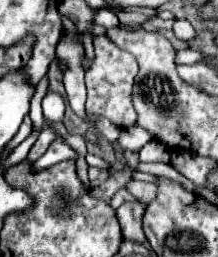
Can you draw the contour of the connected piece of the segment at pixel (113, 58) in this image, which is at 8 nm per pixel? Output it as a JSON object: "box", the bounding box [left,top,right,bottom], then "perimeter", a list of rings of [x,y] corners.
{"box":[86,36,138,130],"perimeter":[[[94,36],[94,52],[96,58],[92,66],[86,70],[86,88],[88,88],[88,100],[86,100],[86,111],[109,119],[118,128],[126,130],[136,124],[136,112],[132,108],[132,84],[134,76],[138,74],[136,58],[124,50],[118,50],[114,42],[106,36]]]}

